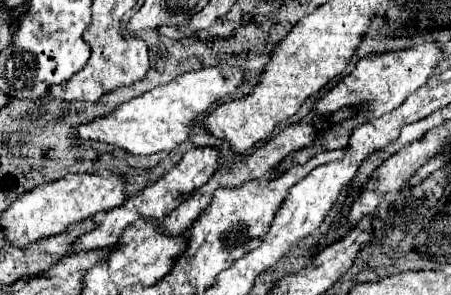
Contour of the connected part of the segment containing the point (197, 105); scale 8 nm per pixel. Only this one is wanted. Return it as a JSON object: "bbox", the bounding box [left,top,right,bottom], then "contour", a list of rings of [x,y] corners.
{"bbox":[77,64,243,156],"contour":[[[221,64],[197,72],[187,72],[169,84],[157,86],[147,94],[119,104],[113,112],[99,116],[77,128],[79,140],[101,142],[121,148],[133,156],[151,156],[155,152],[175,150],[179,144],[189,140],[189,128],[193,120],[209,110],[217,100],[235,92],[243,84],[243,72],[239,68]]]}

